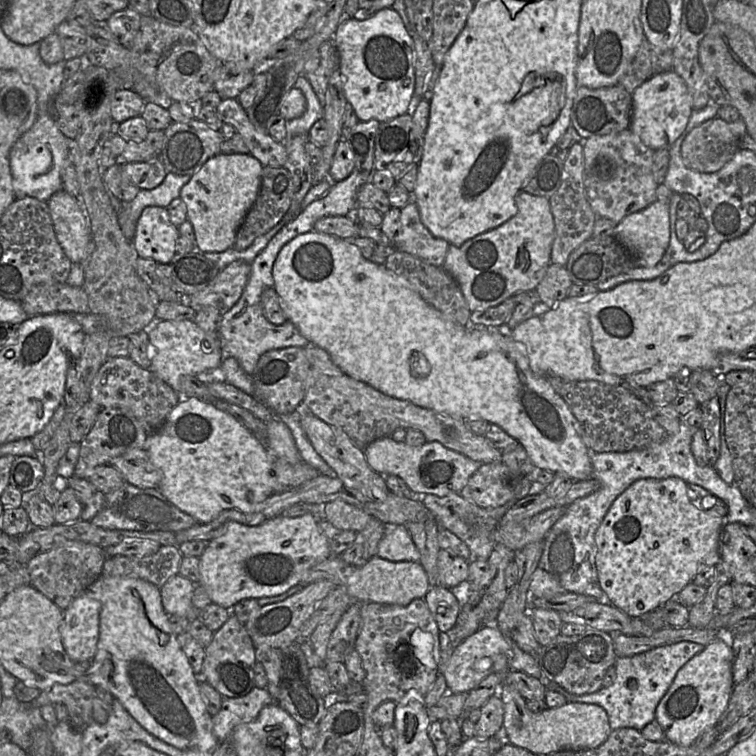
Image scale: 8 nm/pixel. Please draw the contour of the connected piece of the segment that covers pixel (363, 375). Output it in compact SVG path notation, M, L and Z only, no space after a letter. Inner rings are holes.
M317 231L300 234L286 243L277 255L272 275L274 288L288 321L292 322L311 344L328 352L334 364L346 375L365 382L388 396L410 401L415 405L432 409L441 414L464 419L484 419L490 424L496 424L523 445L531 462L540 469L551 471L554 474L566 474L574 481L593 478L589 449L582 438L580 425L569 406L545 377L538 376L532 371L525 345L501 333L498 327L485 325L466 327L445 319L436 308L423 300L417 292L407 287L402 279L388 271L384 266L365 259L357 246L349 243L346 239Z

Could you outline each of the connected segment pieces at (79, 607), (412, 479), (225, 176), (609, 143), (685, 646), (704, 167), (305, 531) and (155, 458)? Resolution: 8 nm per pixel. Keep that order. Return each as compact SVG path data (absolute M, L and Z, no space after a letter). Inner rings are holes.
M88 591L79 595L64 610L61 639L72 661L92 661L94 658L99 639L100 611L100 601Z
M386 436L370 443L363 452L368 465L378 474L396 475L402 478L415 494L433 494L438 497L460 493L482 465L437 441L425 442L422 446L414 447L405 441L396 442L391 436Z
M219 153L209 158L182 187L180 198L195 233L197 250L206 253L233 248L236 233L259 193L262 168L260 161L249 153Z
M630 128L602 136L592 136L583 143L584 155L584 187L587 200L598 217L608 218L619 223L627 215L638 212L657 200L655 182L652 172L652 149L645 146ZM590 189L595 189L597 197L590 198Z
M680 641L658 646L633 656L619 657L615 663L616 678L613 684L609 687L603 686L594 693L573 695L554 682L550 682L546 688L565 696L567 702L581 702L601 706L607 712L612 730L634 728L640 731L645 725L655 720L656 707L672 684L678 670L704 648L704 645L696 642ZM630 679L637 681L637 689L630 690L628 688L627 683Z
M718 117L707 120L693 128L681 145L681 156L684 165L700 173L719 171L733 158L746 136L746 124L739 118L734 122L726 122Z
M310 513L299 517L278 515L258 526L229 521L224 527L224 533L208 542L199 557L200 578L197 585L205 588L212 603L231 611L234 605L244 599L259 599L286 592L300 583L307 570L332 555L327 538Z
M196 397L180 401L171 410L163 425L148 435L145 448L152 463L161 471L161 493L197 523L209 523L227 509L252 513L257 505L275 493L274 457L270 450L267 451L257 436L233 416L218 409L212 401Z

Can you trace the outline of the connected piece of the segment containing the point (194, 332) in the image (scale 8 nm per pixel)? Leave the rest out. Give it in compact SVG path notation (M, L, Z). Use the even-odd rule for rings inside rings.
M161 320L148 333L151 348L151 365L148 370L180 393L180 380L185 375L198 374L219 368L222 364L222 348L220 340L208 335L193 320L166 321Z

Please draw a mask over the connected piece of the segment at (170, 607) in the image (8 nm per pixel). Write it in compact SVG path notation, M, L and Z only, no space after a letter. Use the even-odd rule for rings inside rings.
M176 574L161 587L161 600L168 615L193 618L197 610L192 604L195 584L189 579Z

